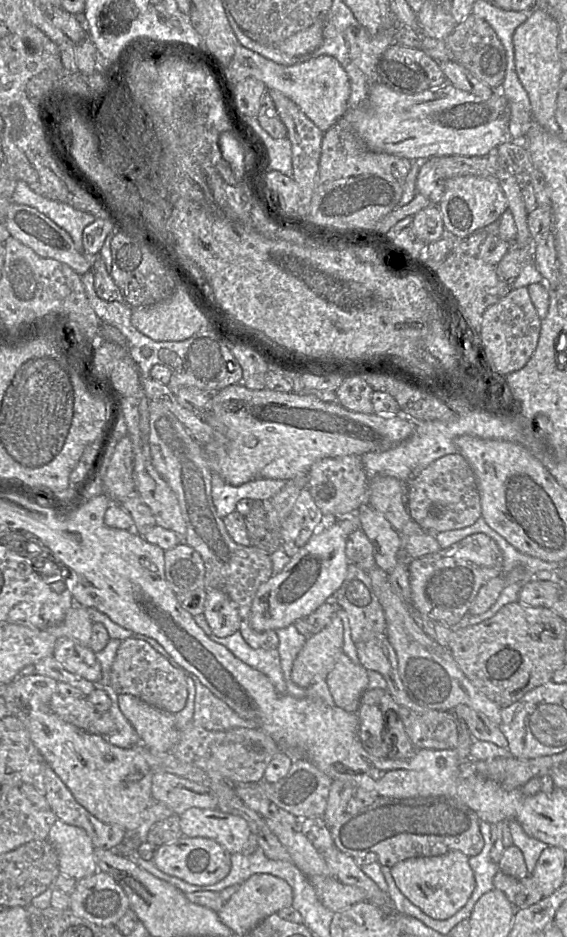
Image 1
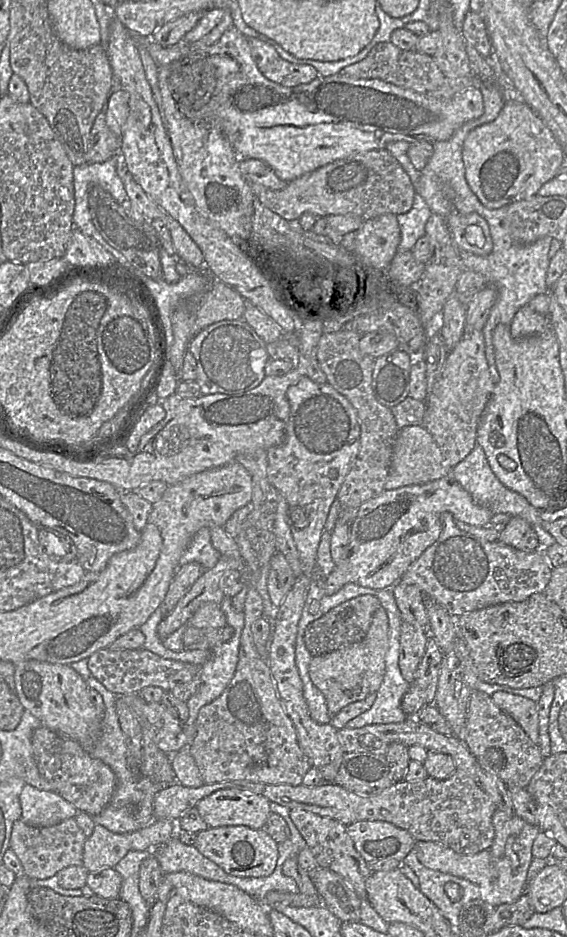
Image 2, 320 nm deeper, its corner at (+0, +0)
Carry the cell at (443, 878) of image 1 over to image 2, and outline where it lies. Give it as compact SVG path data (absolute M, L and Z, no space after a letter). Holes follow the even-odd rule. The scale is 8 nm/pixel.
M433 841L417 842L414 849L426 868L466 879L478 886L487 886L496 877L489 849L475 854L460 854Z

